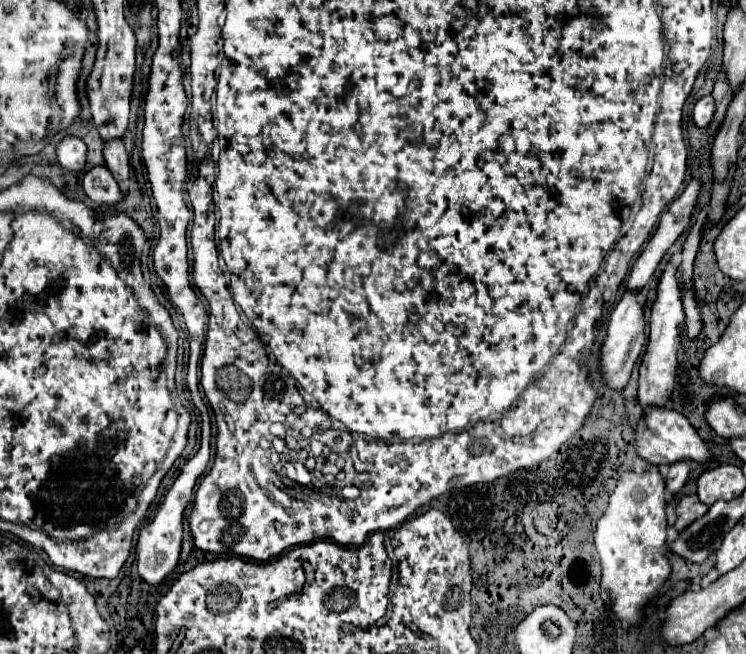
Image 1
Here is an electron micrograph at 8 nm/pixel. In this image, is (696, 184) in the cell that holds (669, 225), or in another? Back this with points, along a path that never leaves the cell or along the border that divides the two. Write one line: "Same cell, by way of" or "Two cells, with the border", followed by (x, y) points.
Same cell, by way of (675, 229)

